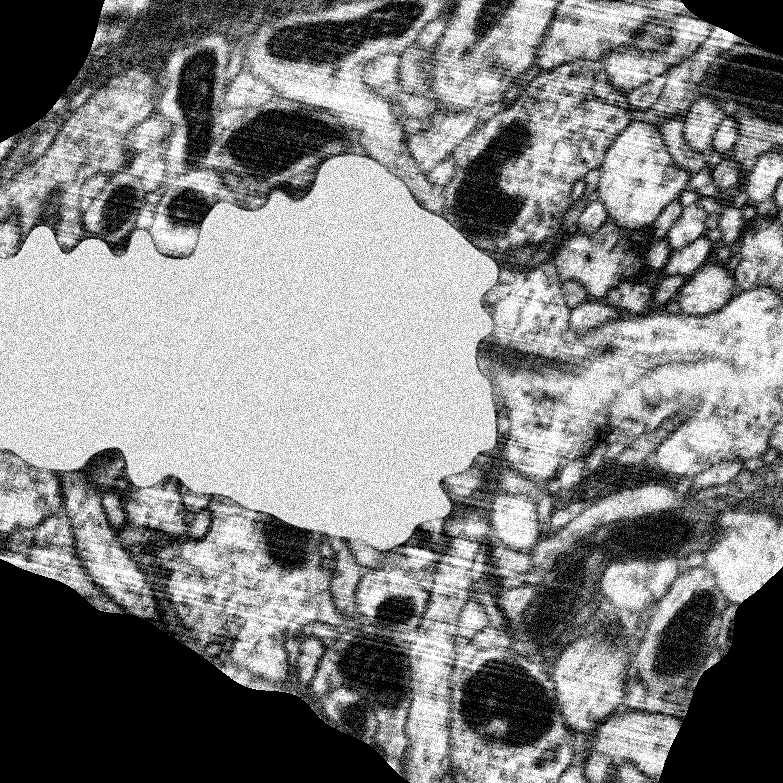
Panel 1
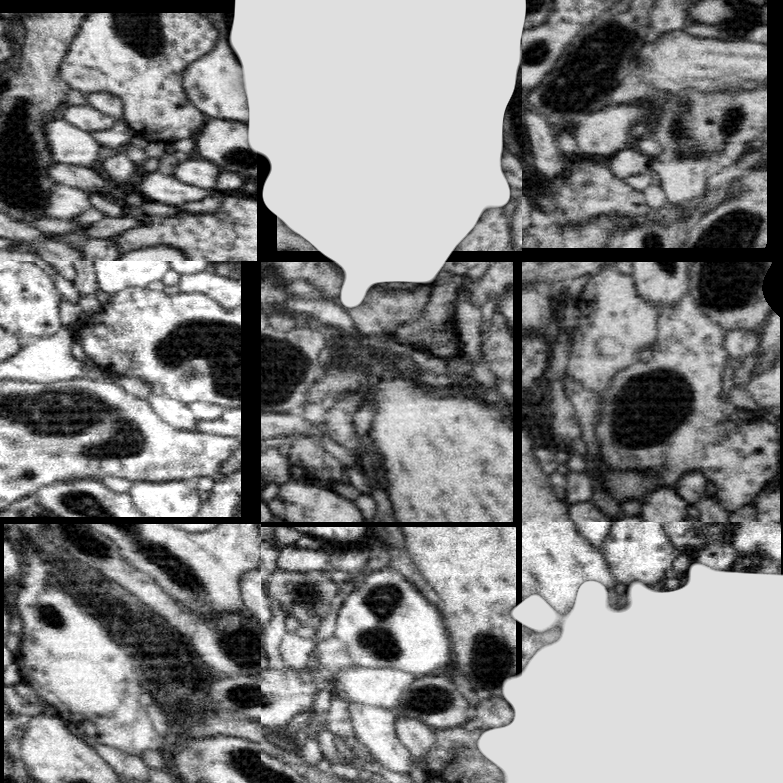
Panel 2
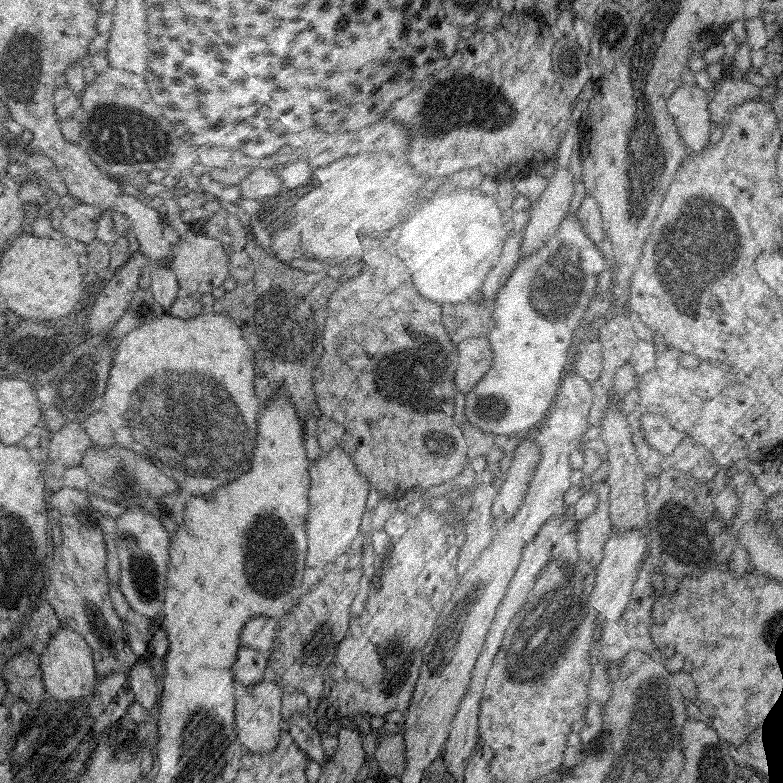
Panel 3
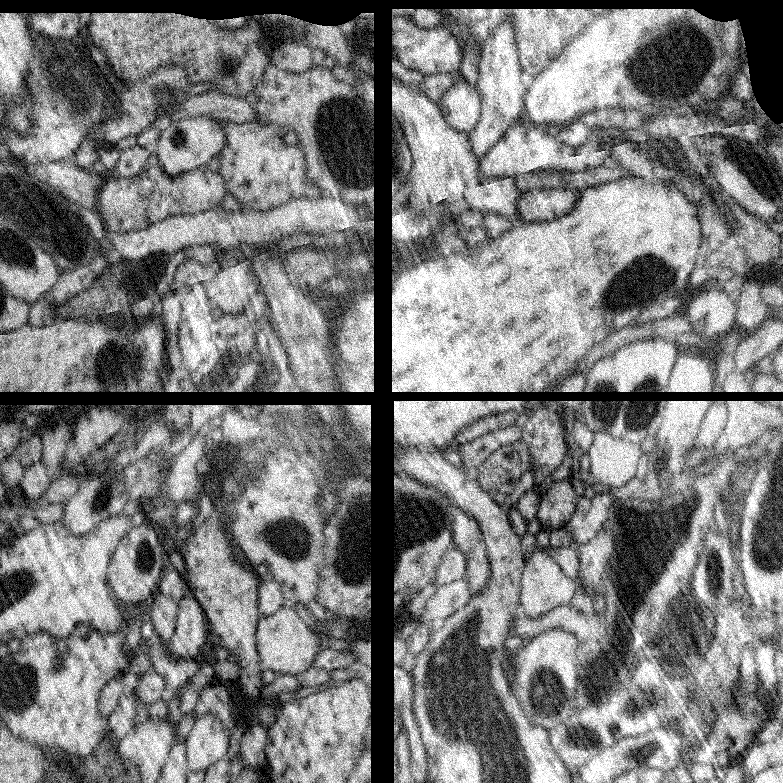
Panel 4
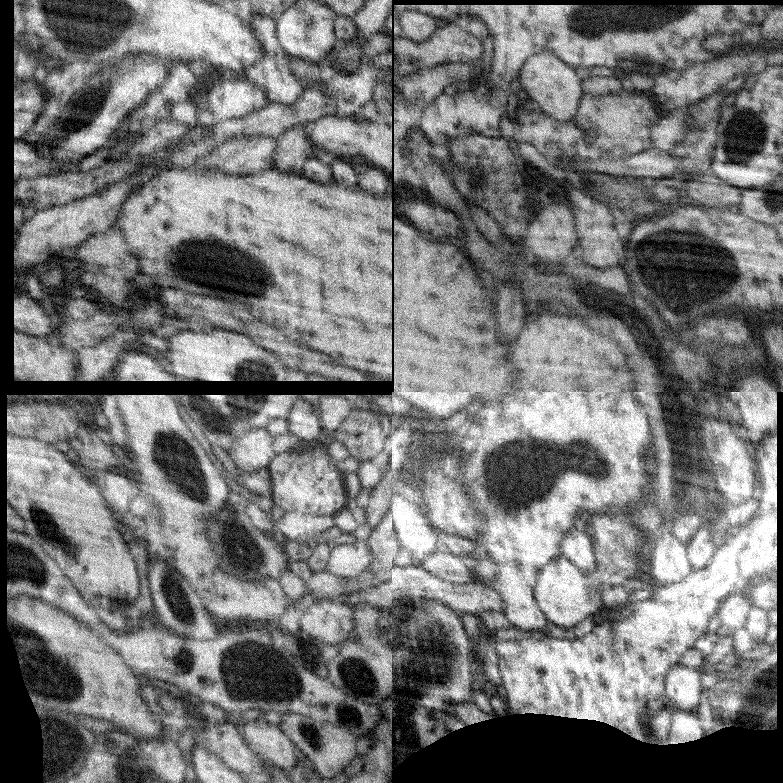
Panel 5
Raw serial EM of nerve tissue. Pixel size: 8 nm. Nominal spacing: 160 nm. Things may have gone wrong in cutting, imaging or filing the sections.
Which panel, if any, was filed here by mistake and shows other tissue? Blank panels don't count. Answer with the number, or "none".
3

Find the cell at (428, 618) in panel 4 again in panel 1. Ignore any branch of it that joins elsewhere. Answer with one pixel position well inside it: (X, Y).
(426, 149)

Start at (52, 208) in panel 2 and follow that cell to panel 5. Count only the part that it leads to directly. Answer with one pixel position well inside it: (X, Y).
(682, 685)

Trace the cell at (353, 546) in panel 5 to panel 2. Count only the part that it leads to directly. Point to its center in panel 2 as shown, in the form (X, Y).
(171, 502)

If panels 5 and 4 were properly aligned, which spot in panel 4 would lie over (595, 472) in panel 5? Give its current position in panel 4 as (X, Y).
(232, 550)

